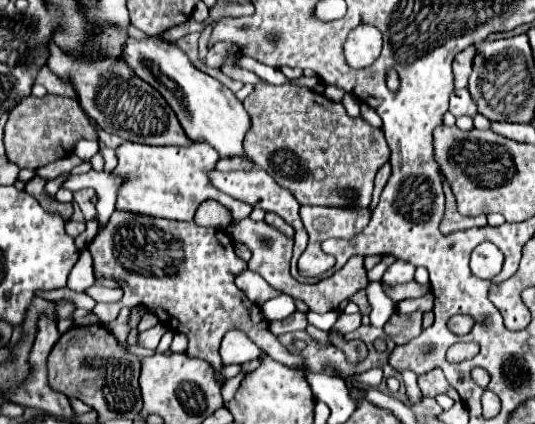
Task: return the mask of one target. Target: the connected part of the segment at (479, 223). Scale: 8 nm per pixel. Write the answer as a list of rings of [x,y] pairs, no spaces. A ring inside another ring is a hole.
[[[444,181],[444,195],[446,195],[446,215],[440,223],[440,231],[442,233],[452,233],[458,229],[468,229],[468,227],[484,227],[488,225],[488,215],[476,215],[476,217],[462,217],[456,211],[456,199],[454,193],[450,191],[450,185]]]

